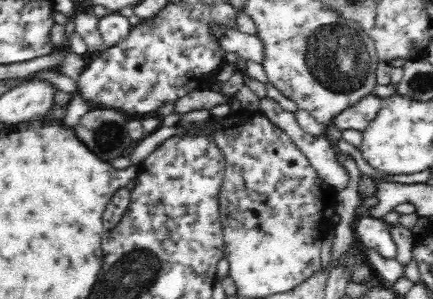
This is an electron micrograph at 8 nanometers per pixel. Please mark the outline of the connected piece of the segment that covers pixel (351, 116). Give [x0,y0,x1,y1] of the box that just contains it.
[325,94,382,130]

